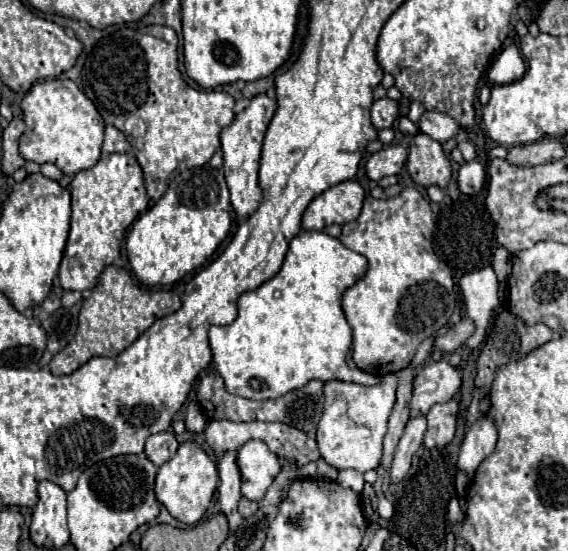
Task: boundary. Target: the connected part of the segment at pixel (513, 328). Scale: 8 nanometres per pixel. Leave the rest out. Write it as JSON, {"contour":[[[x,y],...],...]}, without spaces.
{"contour":[[[504,310],[496,322],[494,322],[494,328],[486,340],[486,346],[478,358],[478,374],[476,374],[476,386],[478,388],[490,388],[494,378],[496,378],[496,370],[502,368],[504,364],[510,364],[510,362],[516,362],[516,360],[522,360],[524,356],[528,356],[528,352],[544,346],[548,340],[552,340],[552,330],[544,324],[534,324],[534,326],[526,326],[522,324],[520,318],[516,318],[514,314],[510,314],[508,310]]]}

